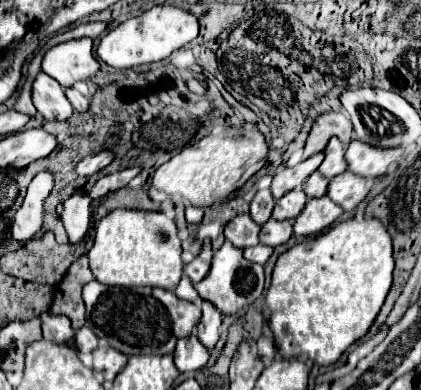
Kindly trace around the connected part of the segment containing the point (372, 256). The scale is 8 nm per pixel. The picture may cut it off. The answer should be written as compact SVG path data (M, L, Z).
M350 218L332 226L318 238L296 244L280 254L274 264L272 282L264 300L268 314L266 320L270 324L278 354L284 360L306 354L308 360L318 366L332 366L334 362L338 362L338 358L356 340L366 336L372 322L376 320L376 314L380 312L392 284L392 270L392 240L382 222L376 218L366 218L362 222Z

